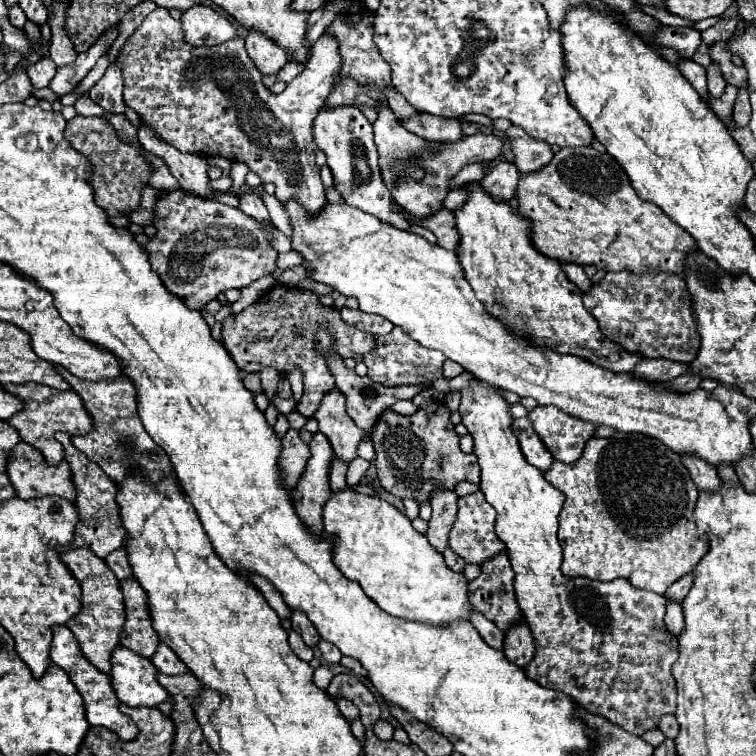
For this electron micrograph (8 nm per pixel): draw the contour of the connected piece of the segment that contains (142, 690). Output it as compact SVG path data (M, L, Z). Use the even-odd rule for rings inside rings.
M116 647L112 653L112 687L118 699L130 707L158 707L170 695L158 683L158 669L146 657Z

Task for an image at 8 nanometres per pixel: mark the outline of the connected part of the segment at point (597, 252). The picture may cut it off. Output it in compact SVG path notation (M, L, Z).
M566 147L560 149L552 161L536 173L522 175L518 189L518 213L532 219L532 243L546 257L576 263L594 265L600 271L634 271L634 275L644 275L648 271L664 271L668 275L684 277L688 255L698 251L696 241L682 227L670 221L660 207L642 201L630 185L626 171L618 161L600 153L592 147Z

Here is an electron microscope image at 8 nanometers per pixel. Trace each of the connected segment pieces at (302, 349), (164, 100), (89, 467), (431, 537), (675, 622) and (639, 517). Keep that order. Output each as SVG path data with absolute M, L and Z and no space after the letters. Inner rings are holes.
M276 285L244 311L226 317L222 323L222 343L236 365L246 373L256 373L262 367L274 367L278 371L290 373L294 365L300 365L304 371L304 397L300 399L300 413L312 417L320 399L324 399L324 395L335 387L334 377L314 345L318 325L328 325L332 337L336 339L334 349L344 359L364 355L376 347L374 335L364 335L364 331L348 327L340 313L334 307L324 307L314 293L284 285ZM296 329L302 329L304 335L294 335Z
M162 7L152 11L144 23L128 37L118 57L122 59L124 71L124 103L128 103L150 127L154 127L160 139L172 143L182 153L242 161L262 179L262 183L276 185L278 201L286 203L288 199L296 199L304 211L308 211L308 215L318 215L324 209L328 201L320 181L320 169L314 163L316 145L312 139L312 121L328 97L340 69L336 39L324 33L314 43L306 69L278 95L264 87L264 73L260 73L256 63L252 63L248 57L244 39L230 39L214 47L194 47L184 41L180 23L176 23Z
M56 433L56 439L64 445L66 461L70 463L72 479L78 493L76 509L80 523L76 527L76 537L72 541L72 547L86 547L94 551L100 559L106 559L106 555L126 545L126 531L122 527L120 505L116 501L118 485L112 483L112 479L108 479L108 475L104 475L104 471L100 471L100 467L96 467L96 463L92 463L82 451L76 451L76 447L72 447L72 437L68 433Z
M446 487L436 489L432 495L432 519L428 521L426 537L438 551L448 545L448 531L456 519L456 501L458 495Z
M668 599L666 601L666 627L668 631L678 637L680 631L684 631L684 613L682 613L682 603L680 601L674 601L674 599Z
M636 433L592 437L576 463L554 461L544 477L566 495L558 529L558 539L564 549L562 573L566 577L590 577L598 581L626 577L636 587L664 595L676 579L696 567L708 549L708 539L698 533L692 519L698 489L694 487L682 457L664 447L658 439Z

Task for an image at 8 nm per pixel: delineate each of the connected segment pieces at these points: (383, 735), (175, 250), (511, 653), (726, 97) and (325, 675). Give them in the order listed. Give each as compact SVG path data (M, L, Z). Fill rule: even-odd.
M378 719L378 721L374 723L374 733L376 733L380 739L392 739L392 731L394 731L394 727L392 727L386 719Z
M170 191L158 197L154 227L158 233L144 245L150 253L152 271L192 309L210 303L224 289L242 289L260 277L276 273L278 251L272 247L268 223L256 223L238 207L204 201L186 191Z
M526 623L514 625L504 637L504 655L518 667L526 667L534 659L534 639Z
M726 85L726 91L720 99L710 99L710 105L712 105L712 111L726 123L730 117L732 117L732 107L734 107L734 99L738 95L738 89L732 87L732 85Z
M318 667L316 671L314 671L314 683L320 687L320 689L326 689L328 687L328 683L330 683L330 679L332 679L334 675L332 675L332 671L326 667Z

